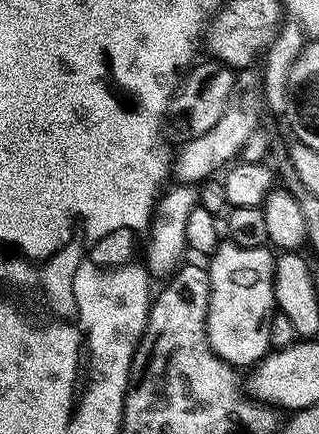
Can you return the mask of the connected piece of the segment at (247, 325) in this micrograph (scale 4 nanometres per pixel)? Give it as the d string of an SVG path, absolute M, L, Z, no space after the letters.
M232 243L218 244L208 258L209 302L205 334L215 355L223 358L228 365L252 367L270 352L273 313L275 317L274 260L274 250L264 244L241 247Z

